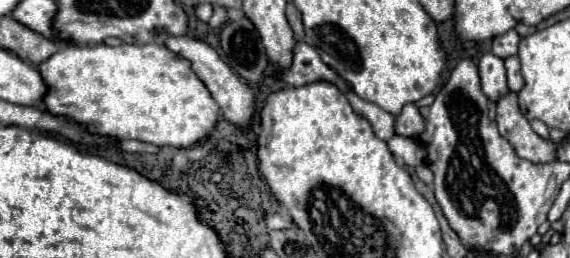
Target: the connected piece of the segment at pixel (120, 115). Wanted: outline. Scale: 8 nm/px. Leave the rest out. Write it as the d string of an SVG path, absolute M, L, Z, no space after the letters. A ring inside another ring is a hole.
M103 43L91 47L61 45L53 57L39 65L39 71L49 87L49 93L43 99L47 111L53 115L65 115L71 121L85 125L91 133L117 139L137 139L159 147L191 147L205 139L205 135L213 131L213 123L221 119L221 111L217 111L217 103L213 103L213 95L209 95L205 83L189 71L189 63L185 63L185 59L177 59L177 55L167 47L161 47L161 43L123 43L117 47L107 47Z

